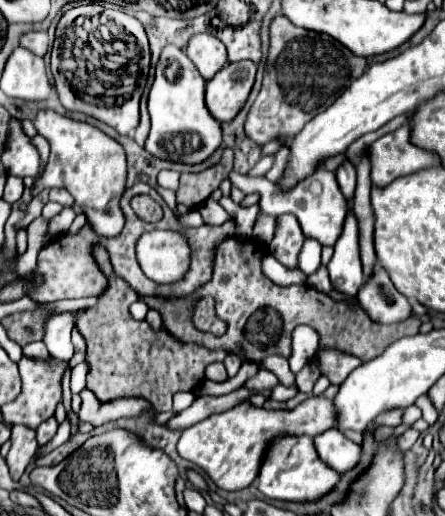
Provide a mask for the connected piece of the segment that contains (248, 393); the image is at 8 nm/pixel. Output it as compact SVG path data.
M241 386L239 390L235 390L231 394L225 394L225 396L199 396L187 410L183 410L173 420L169 420L166 426L172 430L183 430L193 426L195 422L205 420L207 416L211 416L215 412L225 412L225 410L249 400L253 394L263 394L265 398L271 398L271 388L263 390L263 392L253 392L245 386Z

